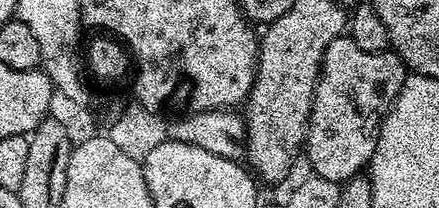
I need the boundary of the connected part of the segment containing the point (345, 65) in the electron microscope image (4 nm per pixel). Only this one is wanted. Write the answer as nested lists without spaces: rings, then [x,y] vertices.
[[[349,35],[328,43],[314,88],[310,125],[306,128],[304,142],[304,157],[306,153],[313,173],[324,175],[324,179],[345,183],[369,166],[382,130],[382,120],[398,98],[407,76],[406,66],[393,51],[360,51]]]

